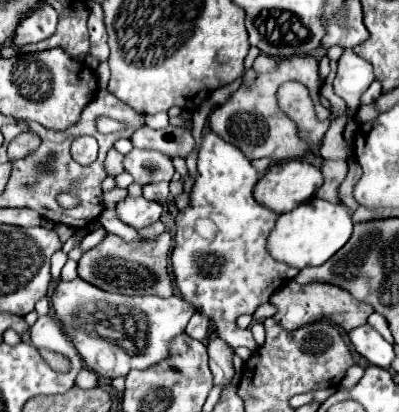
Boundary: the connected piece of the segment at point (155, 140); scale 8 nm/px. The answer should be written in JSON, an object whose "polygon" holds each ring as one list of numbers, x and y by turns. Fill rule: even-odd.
{"polygon":[[144,124,130,136,130,140,136,148,150,148,150,150,158,150,170,156,184,156,184,158,194,148,192,132,174,128,174,126,168,126,164,130,154,130]]}

